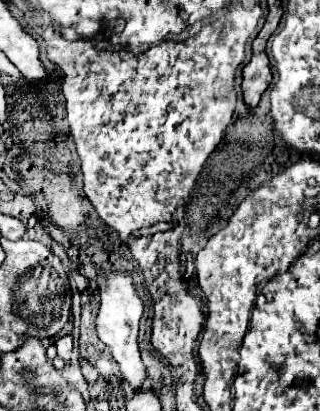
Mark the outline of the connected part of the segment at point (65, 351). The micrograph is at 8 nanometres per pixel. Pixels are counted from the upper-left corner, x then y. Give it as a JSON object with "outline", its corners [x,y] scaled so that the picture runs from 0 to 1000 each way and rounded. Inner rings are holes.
{"outline":[[[203,815],[191,825],[172,830],[172,844],[178,844],[178,864],[197,873],[197,878],[216,878],[222,873],[222,849],[228,849],[228,825],[222,815]]]}

